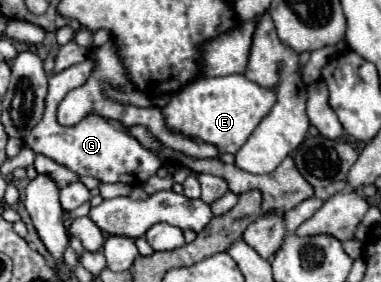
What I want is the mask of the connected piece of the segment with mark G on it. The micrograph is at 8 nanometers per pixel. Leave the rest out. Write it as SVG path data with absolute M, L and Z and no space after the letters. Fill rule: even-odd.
M84 60L76 66L70 66L58 74L54 74L48 80L48 96L46 96L46 108L40 124L32 128L32 132L26 138L26 144L36 152L52 158L54 162L68 166L78 176L94 176L102 182L122 182L130 186L142 186L150 176L156 174L156 170L162 166L162 158L154 154L152 150L144 148L134 136L130 136L126 130L122 130L116 122L108 122L98 116L88 116L76 126L60 126L56 122L56 108L64 100L64 96L70 92L70 88L82 86L88 76L92 74L94 60Z

